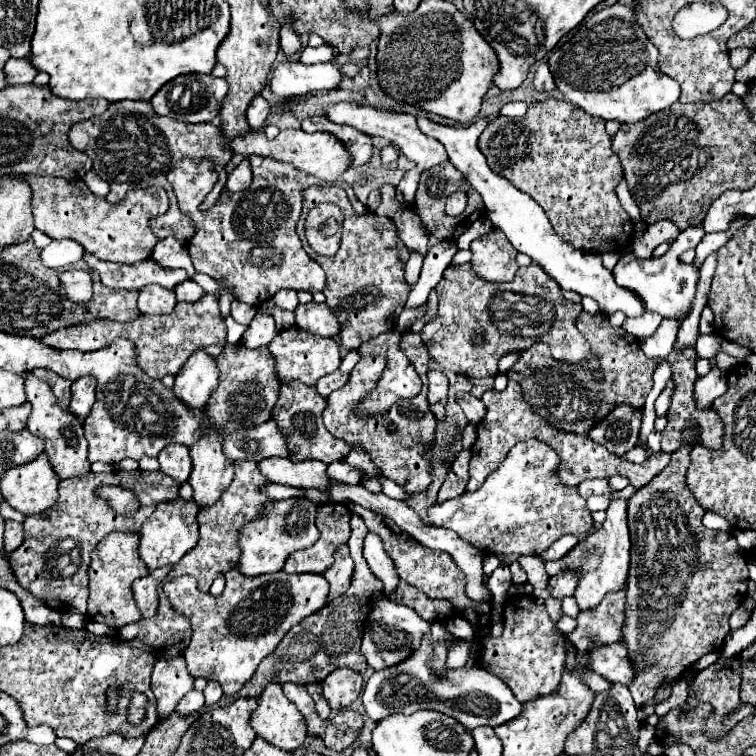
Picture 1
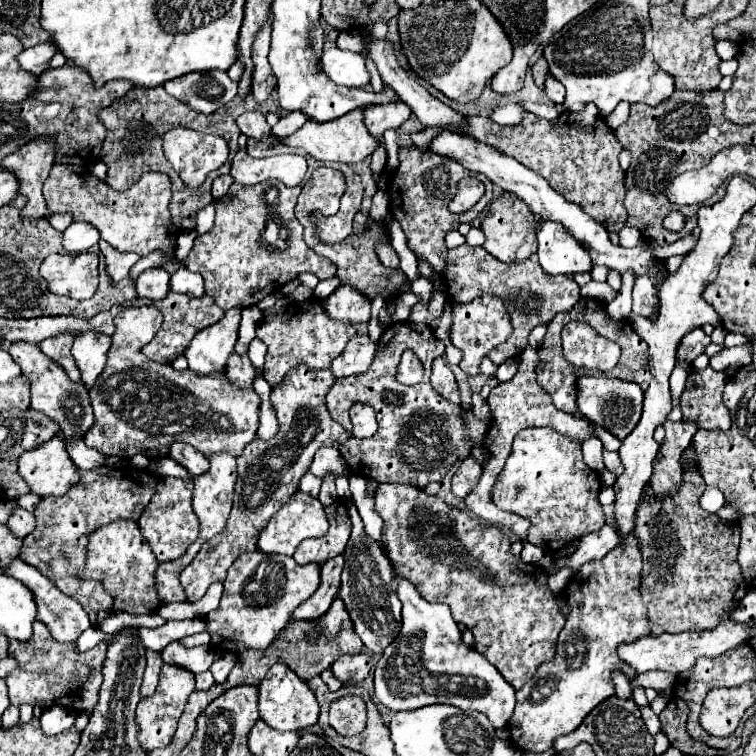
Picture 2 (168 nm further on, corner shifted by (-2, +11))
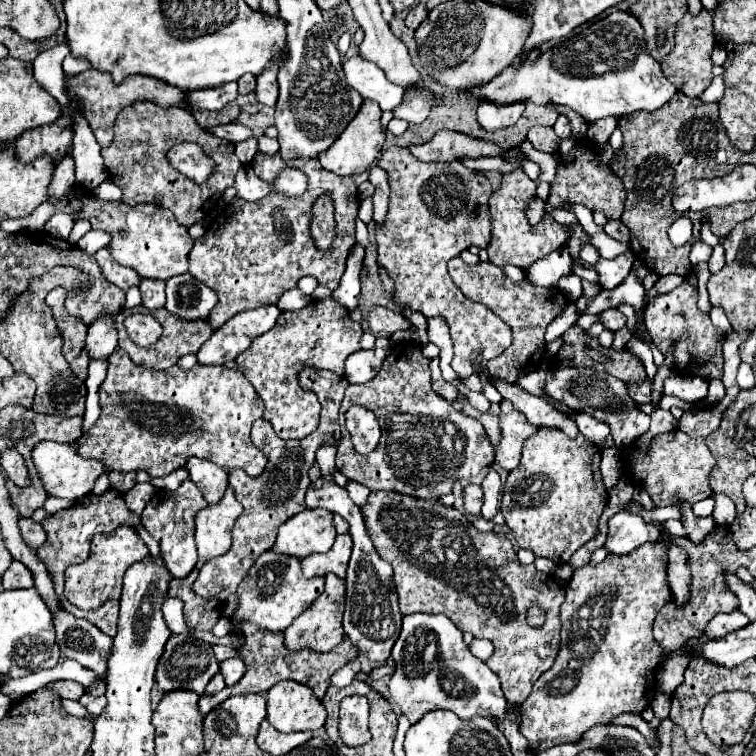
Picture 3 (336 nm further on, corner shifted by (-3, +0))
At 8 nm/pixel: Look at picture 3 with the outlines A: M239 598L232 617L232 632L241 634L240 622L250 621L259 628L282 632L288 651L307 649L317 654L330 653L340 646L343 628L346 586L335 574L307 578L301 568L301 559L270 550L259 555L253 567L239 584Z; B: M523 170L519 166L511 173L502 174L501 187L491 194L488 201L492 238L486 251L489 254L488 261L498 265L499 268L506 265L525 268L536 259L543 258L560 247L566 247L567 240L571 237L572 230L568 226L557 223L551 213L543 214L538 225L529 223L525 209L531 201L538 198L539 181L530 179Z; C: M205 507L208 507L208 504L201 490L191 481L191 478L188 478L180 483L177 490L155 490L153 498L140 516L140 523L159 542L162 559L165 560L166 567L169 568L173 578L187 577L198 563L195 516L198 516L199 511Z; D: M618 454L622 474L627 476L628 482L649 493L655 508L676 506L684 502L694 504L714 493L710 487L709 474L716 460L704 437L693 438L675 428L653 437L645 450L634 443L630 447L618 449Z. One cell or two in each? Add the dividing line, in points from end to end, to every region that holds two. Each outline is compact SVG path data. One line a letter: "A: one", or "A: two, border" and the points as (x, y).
A: two, border (324, 576), (323, 591), (282, 632)
B: one
C: one
D: one

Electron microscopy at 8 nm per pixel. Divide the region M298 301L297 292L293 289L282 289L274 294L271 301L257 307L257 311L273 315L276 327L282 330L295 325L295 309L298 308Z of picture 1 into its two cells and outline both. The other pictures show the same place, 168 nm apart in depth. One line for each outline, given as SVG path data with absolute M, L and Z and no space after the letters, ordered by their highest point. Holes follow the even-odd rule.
M282 289L276 292L271 301L274 301L274 305L279 307L279 309L285 309L291 312L295 312L295 309L297 309L299 305L297 292L293 289Z
M274 301L263 303L263 305L257 307L257 311L268 312L268 314L273 315L276 327L278 327L279 330L295 325L295 312L279 309L279 307L274 305Z

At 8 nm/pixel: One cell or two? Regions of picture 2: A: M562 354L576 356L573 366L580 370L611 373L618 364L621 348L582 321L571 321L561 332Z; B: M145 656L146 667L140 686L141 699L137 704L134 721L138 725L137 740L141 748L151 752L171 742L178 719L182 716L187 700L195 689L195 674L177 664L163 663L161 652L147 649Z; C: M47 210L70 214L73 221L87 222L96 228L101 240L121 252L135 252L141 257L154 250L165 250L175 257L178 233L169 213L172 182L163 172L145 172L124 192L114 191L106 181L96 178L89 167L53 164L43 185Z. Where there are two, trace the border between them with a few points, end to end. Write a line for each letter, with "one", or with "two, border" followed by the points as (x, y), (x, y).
A: one
B: two, border (162, 662), (155, 690), (151, 695), (141, 698)
C: one

